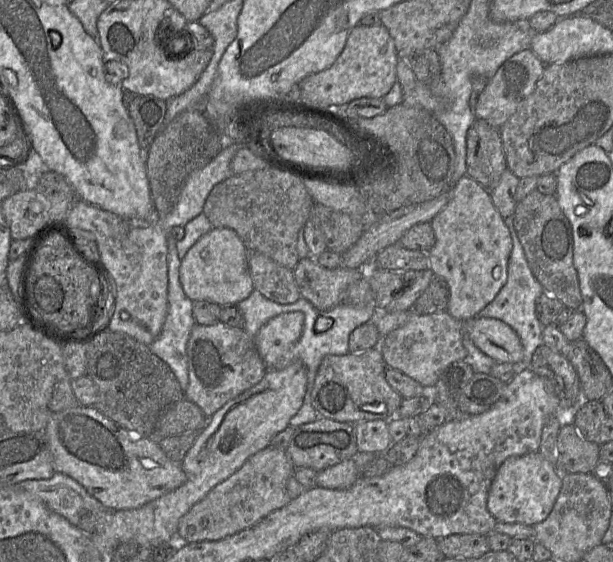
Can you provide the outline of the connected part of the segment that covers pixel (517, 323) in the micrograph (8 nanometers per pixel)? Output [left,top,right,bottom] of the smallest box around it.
[476,214,545,369]

